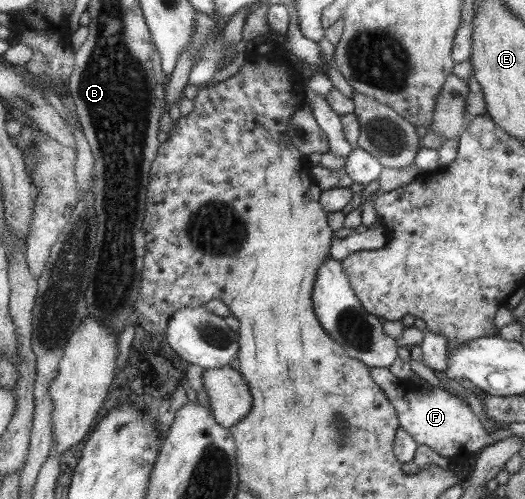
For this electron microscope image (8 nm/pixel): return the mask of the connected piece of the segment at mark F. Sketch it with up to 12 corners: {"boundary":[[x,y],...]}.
{"boundary":[[388,368],[371,378],[399,426],[439,456],[475,454],[509,437],[487,432],[443,388],[418,394]]}

